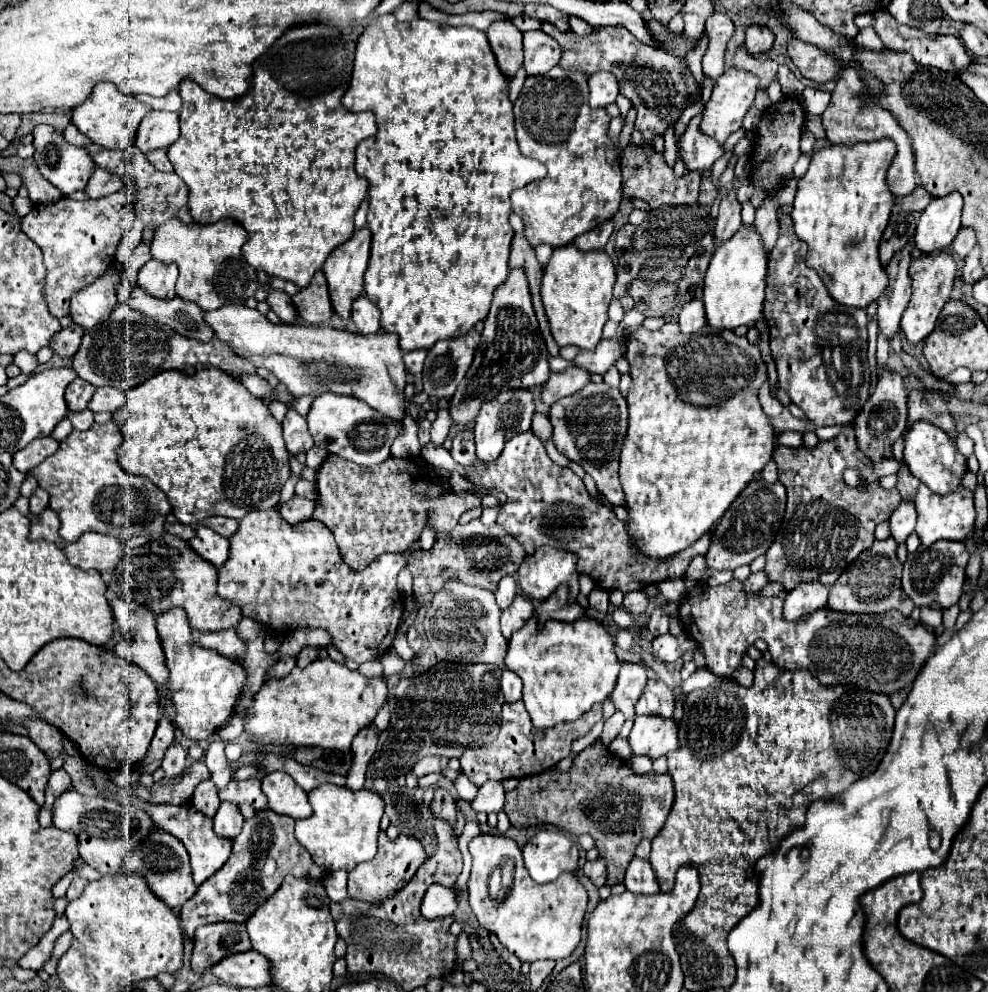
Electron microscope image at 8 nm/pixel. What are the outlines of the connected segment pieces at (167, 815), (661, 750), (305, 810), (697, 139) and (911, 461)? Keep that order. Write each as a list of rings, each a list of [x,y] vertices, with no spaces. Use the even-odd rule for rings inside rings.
[[[89,765],[89,777],[93,779],[93,783],[95,783],[103,793],[115,793],[115,795],[119,795],[119,797],[123,799],[123,801],[121,801],[123,805],[135,805],[135,807],[145,809],[145,811],[153,817],[153,823],[155,823],[157,827],[165,829],[167,833],[173,833],[173,837],[177,837],[177,839],[185,845],[185,849],[187,849],[187,853],[189,853],[189,857],[191,857],[193,881],[195,881],[197,885],[201,885],[201,883],[207,881],[213,873],[217,873],[217,871],[225,865],[225,861],[229,859],[233,841],[223,839],[223,837],[217,837],[217,833],[213,833],[213,819],[205,817],[205,813],[201,813],[199,809],[193,809],[191,803],[185,803],[185,805],[169,805],[169,803],[153,805],[153,803],[145,803],[145,801],[137,799],[133,791],[121,789],[121,787],[115,787],[113,783],[109,783],[109,781],[103,777],[103,773],[97,771],[93,765]]]
[[[649,717],[635,719],[629,735],[633,755],[647,755],[657,759],[679,747],[679,723],[673,717]]]
[[[273,771],[263,777],[263,793],[267,795],[269,809],[275,813],[289,815],[293,819],[305,819],[313,813],[307,793],[293,781],[293,777],[281,771]]]
[[[697,119],[689,121],[685,135],[679,141],[679,155],[689,171],[707,171],[715,159],[723,155],[723,147],[697,129]]]
[[[915,421],[907,431],[905,431],[905,465],[917,477],[923,481],[933,493],[949,493],[953,491],[959,483],[963,473],[967,471],[967,459],[957,451],[953,439],[939,427],[927,423],[927,421]]]

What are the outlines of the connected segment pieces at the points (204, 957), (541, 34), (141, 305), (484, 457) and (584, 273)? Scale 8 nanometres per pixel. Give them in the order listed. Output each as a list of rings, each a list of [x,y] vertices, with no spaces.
[[[217,923],[217,925],[201,925],[195,931],[195,947],[191,957],[191,969],[199,975],[211,969],[211,965],[217,965],[217,961],[249,951],[249,935],[245,925],[229,925],[229,923]]]
[[[543,29],[525,31],[523,49],[525,49],[523,67],[527,75],[543,75],[547,73],[545,63],[551,67],[557,65],[561,59],[561,47],[557,45],[557,39],[547,35]]]
[[[133,285],[129,305],[141,315],[169,325],[185,337],[197,341],[213,339],[213,331],[203,321],[203,309],[199,305],[193,305],[191,301],[181,301],[181,297],[175,297],[173,301],[161,301],[159,297],[149,297],[149,293],[145,293],[139,285]]]
[[[509,389],[509,393],[499,393],[493,401],[487,401],[481,407],[481,413],[477,415],[475,421],[475,445],[477,445],[477,457],[481,461],[495,461],[499,453],[503,451],[503,445],[507,439],[511,439],[517,433],[529,431],[531,421],[535,415],[535,403],[533,403],[533,393],[525,389]]]
[[[573,243],[565,249],[553,249],[553,255],[549,263],[543,267],[543,283],[541,283],[541,297],[545,305],[545,313],[551,323],[553,339],[559,347],[565,345],[577,345],[579,349],[595,349],[603,325],[607,321],[607,307],[611,303],[611,293],[615,285],[615,265],[611,257],[605,253],[605,249],[591,249],[589,253],[581,253]]]

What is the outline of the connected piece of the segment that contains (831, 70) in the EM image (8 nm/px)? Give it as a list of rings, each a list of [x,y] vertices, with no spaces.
[[[799,39],[789,41],[789,55],[791,55],[793,63],[799,67],[801,75],[809,77],[813,81],[837,79],[839,71],[843,69],[835,57],[831,57],[831,55],[823,53],[821,49],[817,49],[815,45],[799,41]]]

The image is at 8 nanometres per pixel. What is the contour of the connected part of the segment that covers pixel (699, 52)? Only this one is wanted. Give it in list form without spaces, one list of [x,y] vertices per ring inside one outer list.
[[[703,35],[698,44],[686,54],[686,63],[690,71],[693,73],[695,80],[699,83],[699,87],[704,83],[704,75],[702,71],[702,58],[707,49],[709,40]]]

